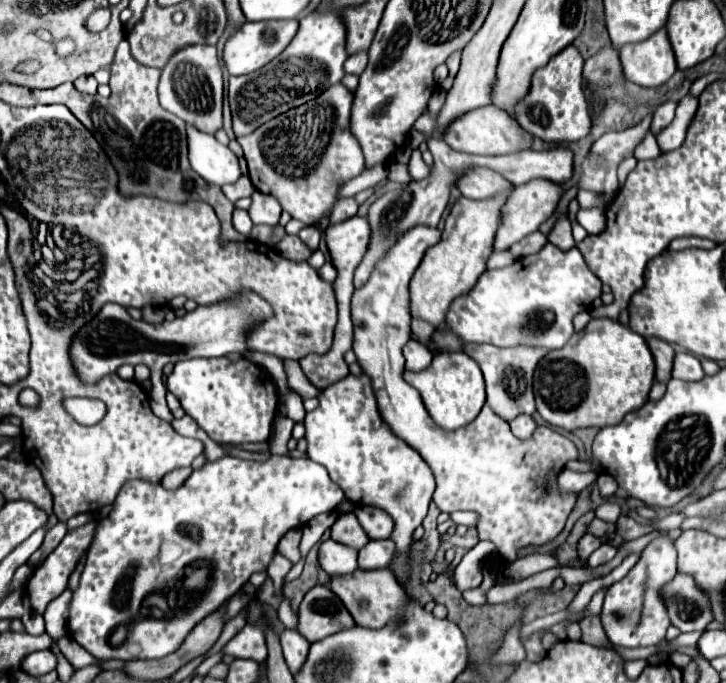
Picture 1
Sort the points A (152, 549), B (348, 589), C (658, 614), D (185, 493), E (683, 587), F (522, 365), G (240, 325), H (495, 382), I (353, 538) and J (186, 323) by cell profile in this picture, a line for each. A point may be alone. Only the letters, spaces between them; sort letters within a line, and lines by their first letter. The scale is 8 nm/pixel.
A D
B
C
E
F H
G J
I

